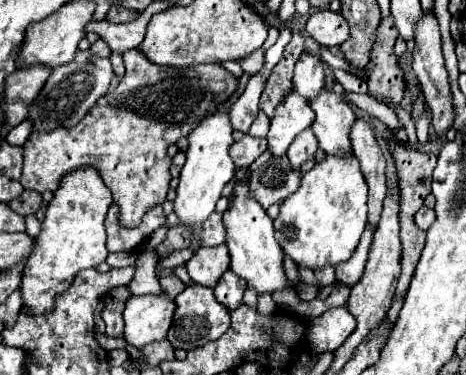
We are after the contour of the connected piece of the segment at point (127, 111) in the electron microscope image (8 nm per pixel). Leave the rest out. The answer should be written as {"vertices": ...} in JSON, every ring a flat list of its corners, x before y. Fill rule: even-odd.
{"vertices":[[136,47,124,53,124,65,126,65,126,75,122,77,120,85,116,91,100,97,96,105,88,111,88,117,80,121,80,125,74,125,72,129,54,129,52,133,32,133,28,141,24,143,24,169,22,169,22,187,24,189,34,189,38,193,44,193,46,189,56,191,60,187,60,179,78,167,90,165,96,167,106,183,106,187,112,191,114,201,118,203,118,221,122,227,136,227,142,221,142,215,154,205,154,203,164,203,166,193,170,189,170,157,166,155,168,145,176,143,180,137,188,135,196,123,200,123,196,115,196,105,204,99,208,103,212,101,212,95,208,93,208,81,214,77,230,77,232,87,230,91,236,89,238,81,234,75,230,75,224,67,220,65,194,65,194,69,188,69,184,73,178,73,172,67,160,67,154,65,144,57,144,53]]}

